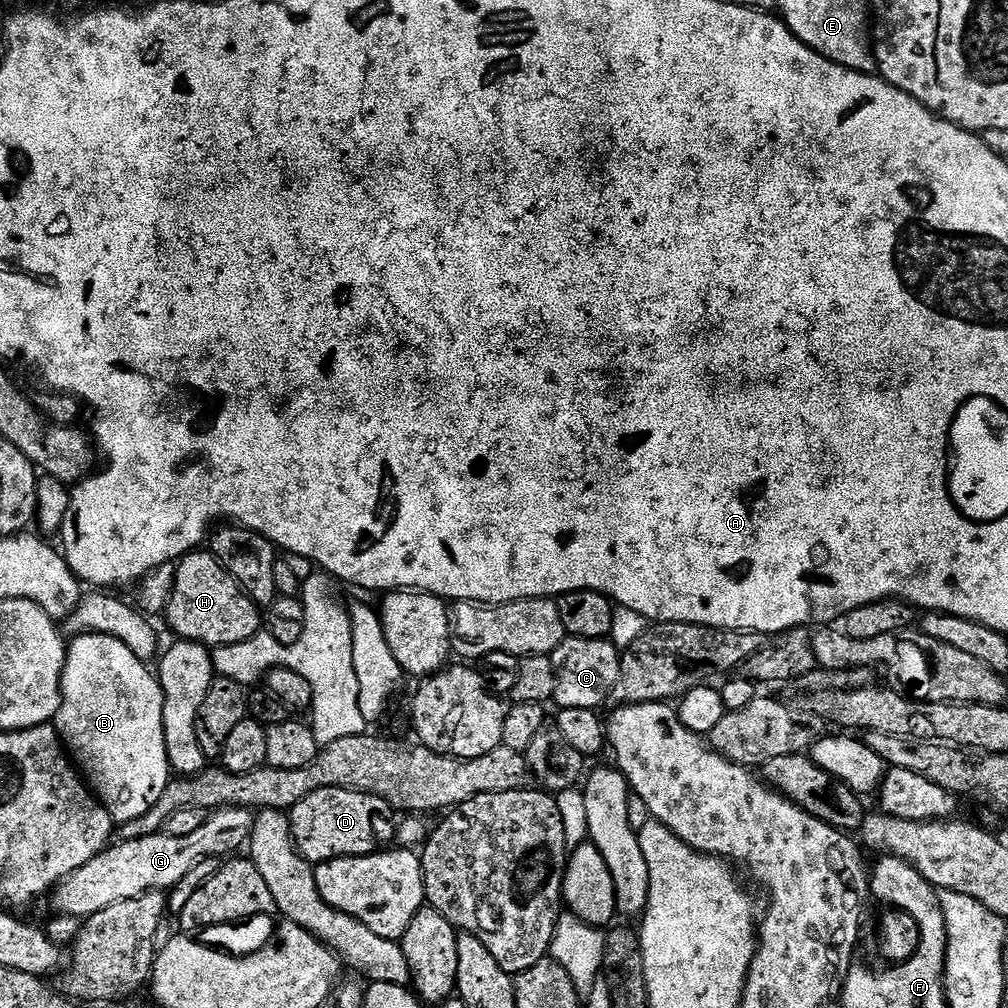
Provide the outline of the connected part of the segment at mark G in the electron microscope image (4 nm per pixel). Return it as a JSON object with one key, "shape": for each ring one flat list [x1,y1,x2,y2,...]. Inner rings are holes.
{"shape":[[222,808,213,811,205,819,204,825,186,838,157,834,141,840,113,843,90,862,86,862,86,866,67,876,64,883,55,889,56,908,64,916,87,918,106,910,106,906,114,906,114,902,133,900,148,892,170,890,175,884,182,882,186,874,190,874,199,860,211,856,224,858,229,854,239,853,236,851,243,844,245,847,249,843,253,819,253,813,249,809]]}

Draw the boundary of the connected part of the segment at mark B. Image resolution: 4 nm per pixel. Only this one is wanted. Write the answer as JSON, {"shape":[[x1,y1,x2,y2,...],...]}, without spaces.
{"shape":[[85,632,67,645,68,657,60,679,60,709,54,727,60,733,75,767,117,825,142,818,154,807,170,779,163,734,163,690,153,669,139,660,118,638]]}

